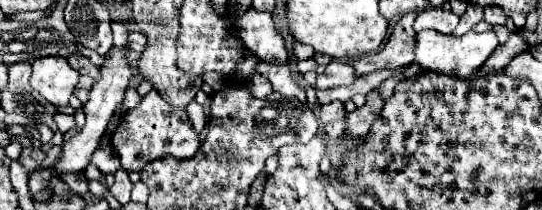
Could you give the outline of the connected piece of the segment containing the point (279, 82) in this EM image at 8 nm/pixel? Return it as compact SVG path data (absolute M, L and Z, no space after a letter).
M259 62L257 74L267 76L267 78L271 80L271 84L273 84L273 90L283 92L283 96L295 96L295 98L299 98L303 104L307 102L307 96L305 96L303 88L297 84L295 72L293 72L289 66Z

